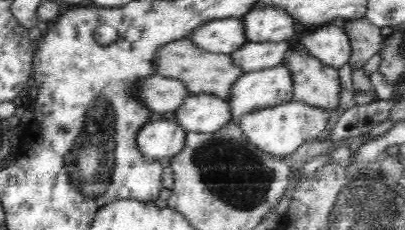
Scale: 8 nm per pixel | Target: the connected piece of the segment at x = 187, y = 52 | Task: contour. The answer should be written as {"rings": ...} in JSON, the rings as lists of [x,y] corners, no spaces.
{"rings":[[[187,38],[165,44],[156,56],[157,75],[182,81],[191,95],[201,93],[228,100],[233,95],[233,86],[244,76],[245,70],[238,68],[231,54],[206,52],[196,48]]]}

